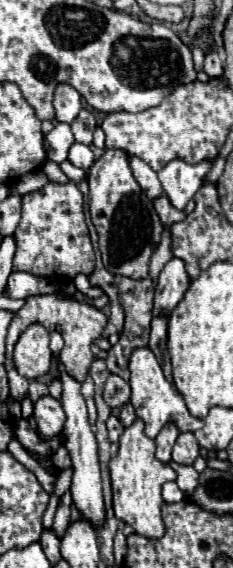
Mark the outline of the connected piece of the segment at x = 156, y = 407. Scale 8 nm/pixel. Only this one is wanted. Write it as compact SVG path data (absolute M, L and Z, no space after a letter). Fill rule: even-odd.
M148 346L136 348L136 352L132 352L128 368L130 368L130 386L132 386L132 398L130 398L130 402L132 402L132 406L136 410L136 416L140 420L144 420L144 424L146 424L146 436L148 438L156 438L156 434L162 430L162 426L166 422L176 422L176 426L180 428L180 432L196 432L202 426L202 420L194 418L188 412L188 408L186 408L180 392L170 382L166 382L158 360L156 360L154 352Z

